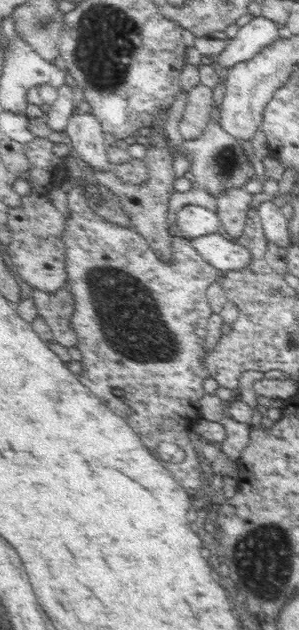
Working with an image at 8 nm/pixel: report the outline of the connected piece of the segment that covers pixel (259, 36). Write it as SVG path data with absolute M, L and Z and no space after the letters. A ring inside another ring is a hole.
M262 16L253 18L246 25L238 28L235 38L227 40L227 47L221 54L215 58L211 58L208 62L213 65L213 60L216 59L223 68L228 70L238 62L253 58L253 56L259 54L264 47L270 46L273 42L276 42L280 38L277 30L279 30L279 27L277 27L277 24L275 24L273 20L267 20L267 18Z

